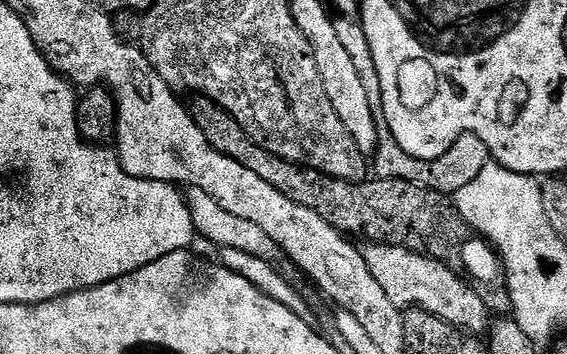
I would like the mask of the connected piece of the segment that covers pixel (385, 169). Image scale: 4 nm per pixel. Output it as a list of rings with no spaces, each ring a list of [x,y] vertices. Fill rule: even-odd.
[[[474,134],[459,136],[459,140],[455,140],[455,144],[451,144],[451,148],[447,148],[447,152],[443,152],[443,156],[435,160],[419,160],[407,156],[407,152],[399,148],[394,138],[381,136],[377,139],[377,148],[371,158],[371,166],[376,177],[416,182],[418,186],[438,190],[446,196],[455,196],[459,188],[467,188],[467,184],[471,184],[471,180],[475,180],[475,176],[479,176],[479,172],[483,172],[483,168],[490,165],[490,162],[487,144],[483,144],[483,140],[479,140],[479,136]]]

